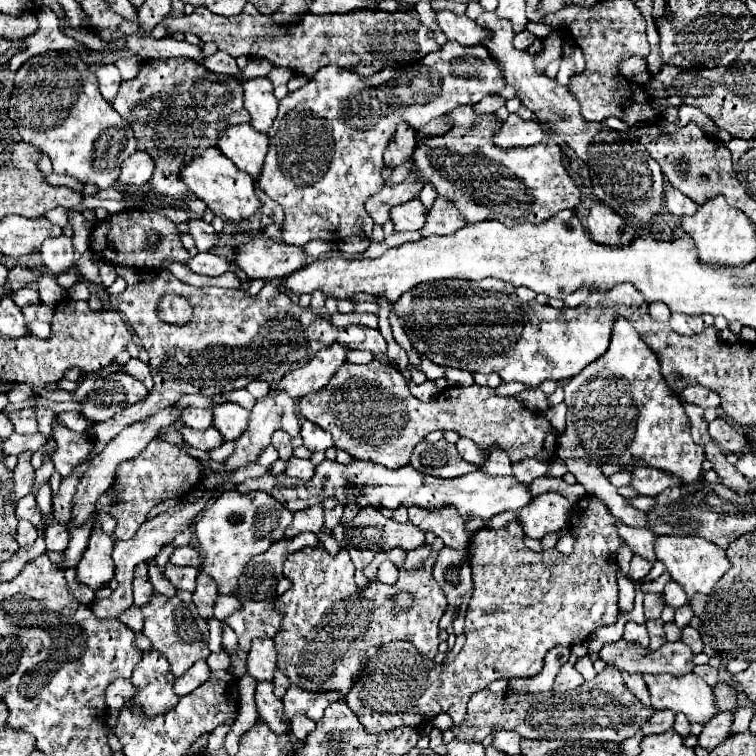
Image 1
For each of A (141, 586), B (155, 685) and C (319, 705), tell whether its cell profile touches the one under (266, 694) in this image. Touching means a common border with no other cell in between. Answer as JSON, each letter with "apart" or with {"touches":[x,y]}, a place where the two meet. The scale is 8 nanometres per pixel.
{"A":"apart","B":"apart","C":{"touches":[282,713]}}

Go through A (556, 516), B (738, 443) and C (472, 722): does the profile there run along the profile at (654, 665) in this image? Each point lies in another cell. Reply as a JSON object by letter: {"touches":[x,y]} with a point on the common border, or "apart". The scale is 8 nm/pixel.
{"A":"apart","B":"apart","C":{"touches":[615,667]}}

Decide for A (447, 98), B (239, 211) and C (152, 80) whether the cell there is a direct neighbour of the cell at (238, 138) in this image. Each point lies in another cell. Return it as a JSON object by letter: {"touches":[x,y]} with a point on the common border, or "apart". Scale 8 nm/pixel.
{"A":{"touches":[265,156]},"B":{"touches":[234,163]},"C":{"touches":[229,127]}}

